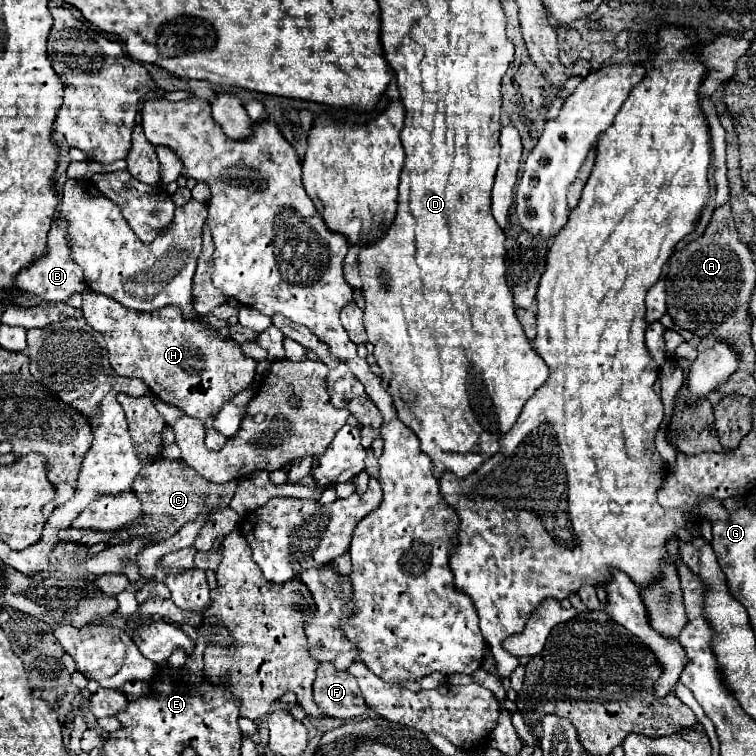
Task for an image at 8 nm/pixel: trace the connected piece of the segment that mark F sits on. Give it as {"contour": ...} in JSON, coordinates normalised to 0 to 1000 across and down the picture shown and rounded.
{"contour":[[[427,876],[419,884],[414,926],[435,950],[462,952],[485,942],[472,899],[462,889],[448,889],[435,876]]]}

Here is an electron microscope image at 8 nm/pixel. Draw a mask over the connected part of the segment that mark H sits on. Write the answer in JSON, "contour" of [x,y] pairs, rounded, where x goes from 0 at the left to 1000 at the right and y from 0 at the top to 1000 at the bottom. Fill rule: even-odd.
{"contour":[[[118,381],[107,392],[110,421],[139,447],[149,489],[160,497],[187,500],[210,529],[237,537],[247,550],[271,558],[279,548],[290,545],[303,526],[332,511],[337,479],[319,466],[319,458],[311,450],[300,450],[290,444],[287,437],[276,434],[271,418],[255,426],[229,405],[181,413]],[[269,489],[279,489],[271,505]]]}

